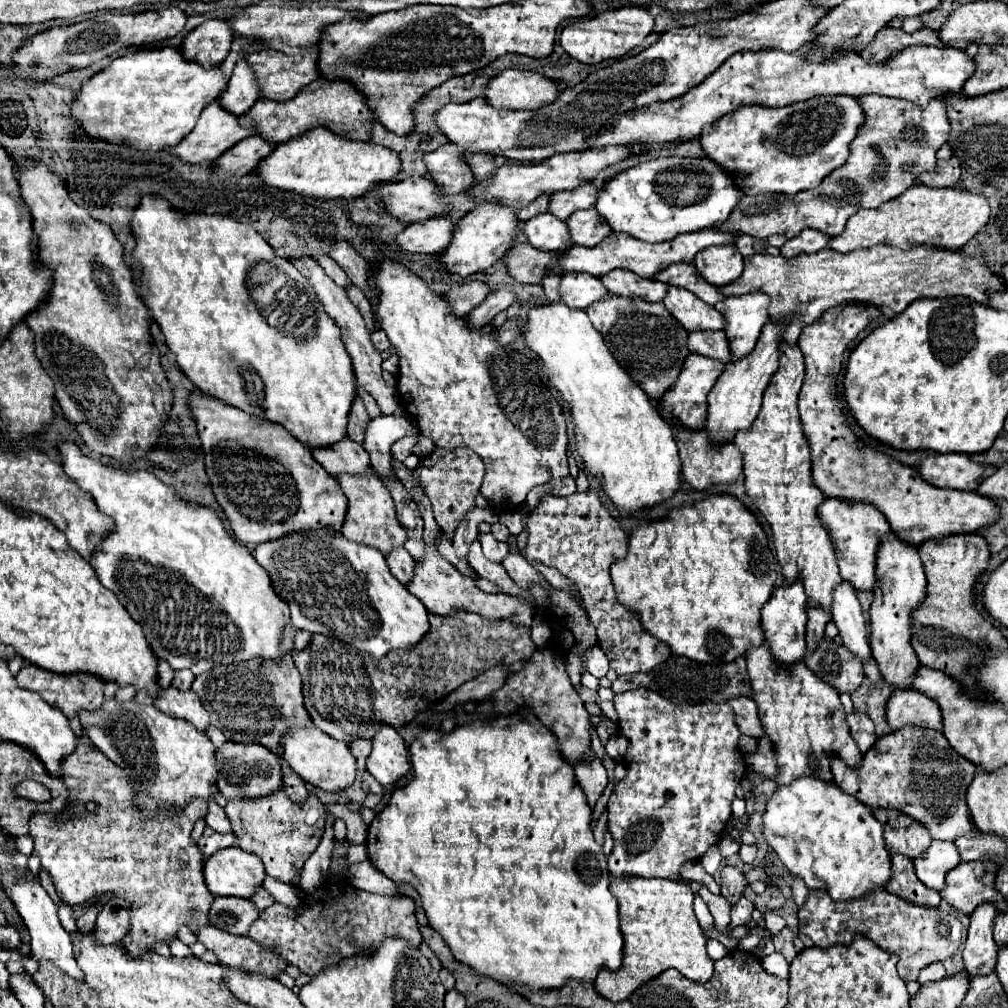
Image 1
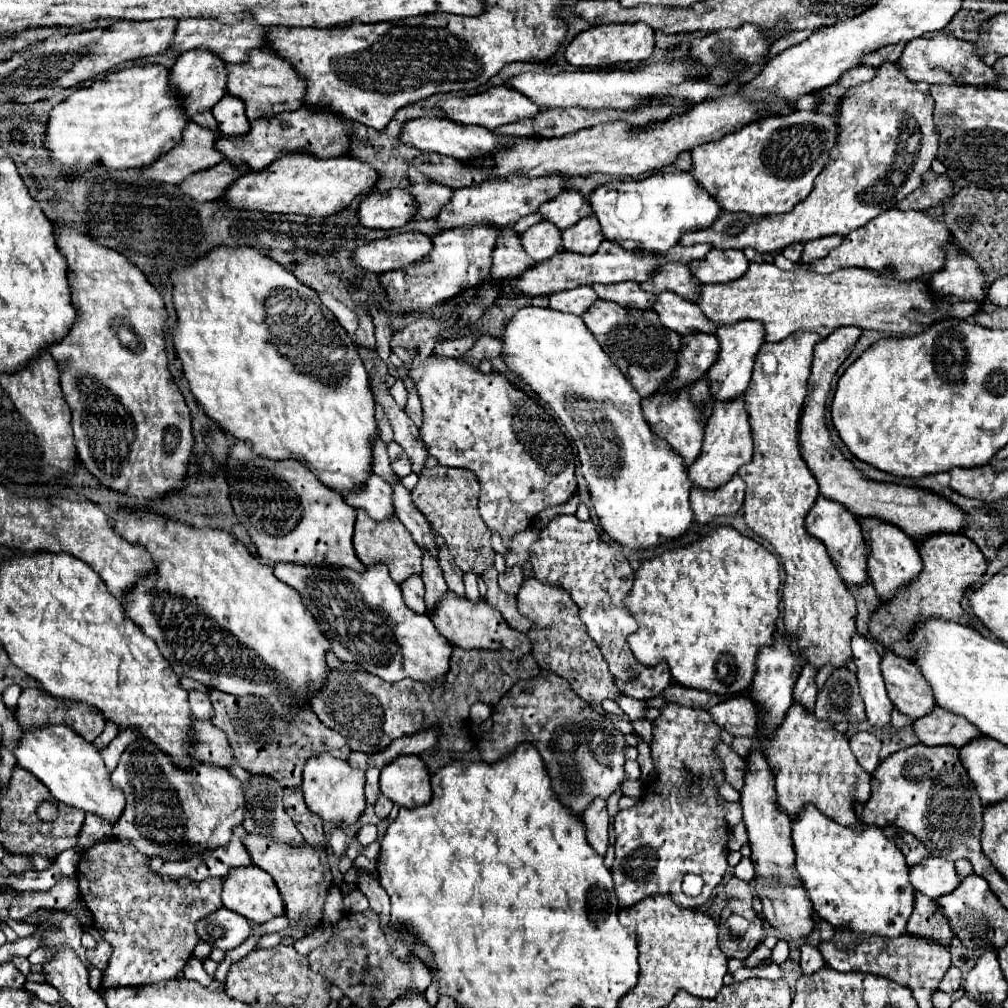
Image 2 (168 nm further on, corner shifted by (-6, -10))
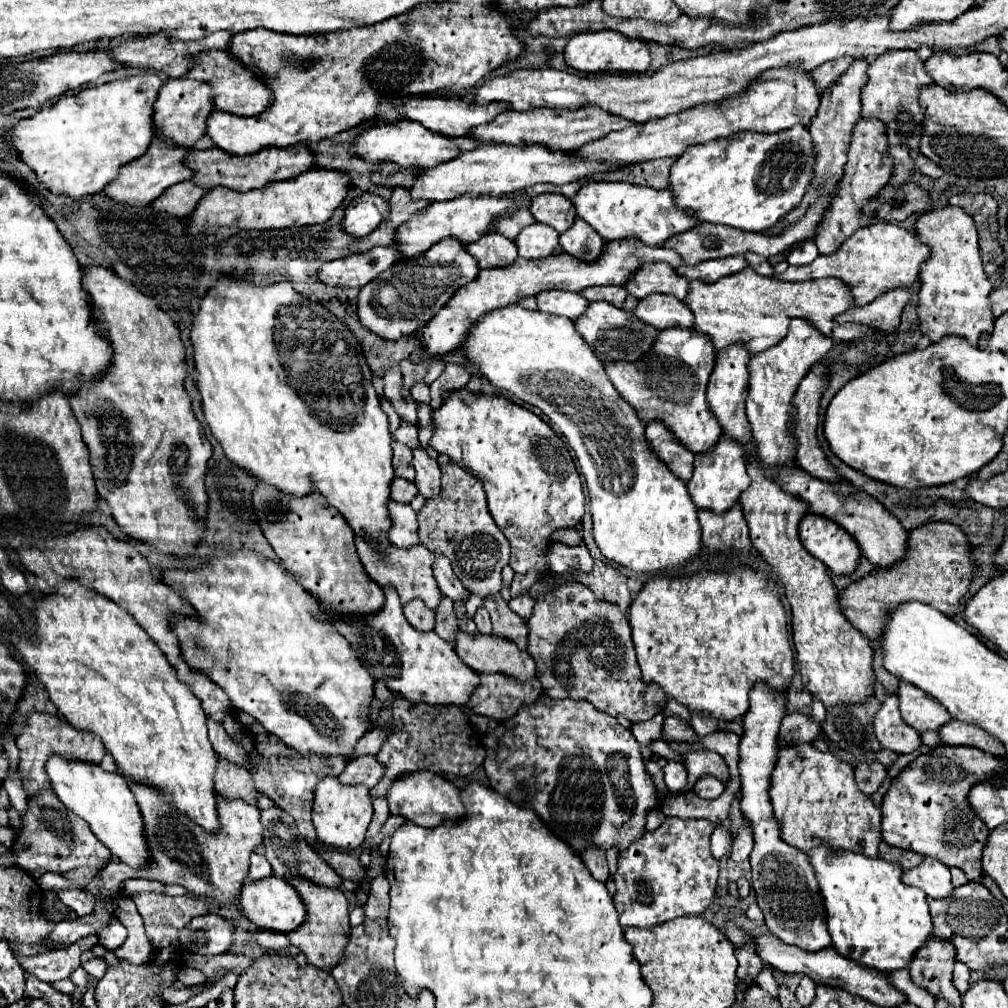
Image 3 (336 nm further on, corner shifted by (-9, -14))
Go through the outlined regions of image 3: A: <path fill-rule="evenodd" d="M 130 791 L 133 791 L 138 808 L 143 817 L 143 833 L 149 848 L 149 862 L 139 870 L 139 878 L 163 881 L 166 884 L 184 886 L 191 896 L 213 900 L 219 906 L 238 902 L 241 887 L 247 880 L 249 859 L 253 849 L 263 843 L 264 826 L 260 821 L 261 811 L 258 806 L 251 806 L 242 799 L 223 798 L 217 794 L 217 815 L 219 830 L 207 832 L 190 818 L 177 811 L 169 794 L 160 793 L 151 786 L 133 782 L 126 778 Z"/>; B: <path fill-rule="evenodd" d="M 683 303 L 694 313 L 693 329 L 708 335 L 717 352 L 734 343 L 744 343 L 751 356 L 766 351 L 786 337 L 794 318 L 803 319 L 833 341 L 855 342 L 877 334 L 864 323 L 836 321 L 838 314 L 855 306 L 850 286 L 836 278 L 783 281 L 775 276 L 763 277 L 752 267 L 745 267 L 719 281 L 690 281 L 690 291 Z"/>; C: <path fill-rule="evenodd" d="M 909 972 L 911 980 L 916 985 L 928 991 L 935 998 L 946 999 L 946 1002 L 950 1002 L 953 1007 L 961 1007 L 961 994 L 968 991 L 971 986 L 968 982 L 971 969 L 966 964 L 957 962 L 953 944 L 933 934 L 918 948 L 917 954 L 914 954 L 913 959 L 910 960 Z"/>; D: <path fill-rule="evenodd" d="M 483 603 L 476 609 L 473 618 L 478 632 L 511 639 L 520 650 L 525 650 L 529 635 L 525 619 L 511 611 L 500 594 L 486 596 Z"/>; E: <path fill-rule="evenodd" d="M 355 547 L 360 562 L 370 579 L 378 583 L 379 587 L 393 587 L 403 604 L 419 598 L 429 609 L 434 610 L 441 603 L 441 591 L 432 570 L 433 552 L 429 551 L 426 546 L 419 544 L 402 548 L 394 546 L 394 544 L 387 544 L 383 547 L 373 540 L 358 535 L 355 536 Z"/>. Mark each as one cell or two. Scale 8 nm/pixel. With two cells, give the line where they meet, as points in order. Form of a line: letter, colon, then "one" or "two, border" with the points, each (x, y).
A: one
B: one
C: two, border (956, 961), (952, 970), (952, 983), (960, 994)
D: two, border (483, 604), (488, 613), (492, 633)
E: one

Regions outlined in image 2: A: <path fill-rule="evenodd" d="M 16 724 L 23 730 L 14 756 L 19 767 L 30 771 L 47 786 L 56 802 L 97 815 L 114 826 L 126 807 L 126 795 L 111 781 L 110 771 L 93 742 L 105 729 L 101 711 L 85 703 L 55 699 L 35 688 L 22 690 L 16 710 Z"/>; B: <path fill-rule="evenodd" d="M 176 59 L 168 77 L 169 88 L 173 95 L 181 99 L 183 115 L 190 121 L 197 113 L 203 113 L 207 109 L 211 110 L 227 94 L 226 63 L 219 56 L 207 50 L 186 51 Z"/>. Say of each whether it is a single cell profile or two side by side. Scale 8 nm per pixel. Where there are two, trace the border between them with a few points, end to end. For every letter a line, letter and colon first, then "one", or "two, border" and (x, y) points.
A: two, border (23, 732), (35, 727), (63, 724), (92, 743)
B: one

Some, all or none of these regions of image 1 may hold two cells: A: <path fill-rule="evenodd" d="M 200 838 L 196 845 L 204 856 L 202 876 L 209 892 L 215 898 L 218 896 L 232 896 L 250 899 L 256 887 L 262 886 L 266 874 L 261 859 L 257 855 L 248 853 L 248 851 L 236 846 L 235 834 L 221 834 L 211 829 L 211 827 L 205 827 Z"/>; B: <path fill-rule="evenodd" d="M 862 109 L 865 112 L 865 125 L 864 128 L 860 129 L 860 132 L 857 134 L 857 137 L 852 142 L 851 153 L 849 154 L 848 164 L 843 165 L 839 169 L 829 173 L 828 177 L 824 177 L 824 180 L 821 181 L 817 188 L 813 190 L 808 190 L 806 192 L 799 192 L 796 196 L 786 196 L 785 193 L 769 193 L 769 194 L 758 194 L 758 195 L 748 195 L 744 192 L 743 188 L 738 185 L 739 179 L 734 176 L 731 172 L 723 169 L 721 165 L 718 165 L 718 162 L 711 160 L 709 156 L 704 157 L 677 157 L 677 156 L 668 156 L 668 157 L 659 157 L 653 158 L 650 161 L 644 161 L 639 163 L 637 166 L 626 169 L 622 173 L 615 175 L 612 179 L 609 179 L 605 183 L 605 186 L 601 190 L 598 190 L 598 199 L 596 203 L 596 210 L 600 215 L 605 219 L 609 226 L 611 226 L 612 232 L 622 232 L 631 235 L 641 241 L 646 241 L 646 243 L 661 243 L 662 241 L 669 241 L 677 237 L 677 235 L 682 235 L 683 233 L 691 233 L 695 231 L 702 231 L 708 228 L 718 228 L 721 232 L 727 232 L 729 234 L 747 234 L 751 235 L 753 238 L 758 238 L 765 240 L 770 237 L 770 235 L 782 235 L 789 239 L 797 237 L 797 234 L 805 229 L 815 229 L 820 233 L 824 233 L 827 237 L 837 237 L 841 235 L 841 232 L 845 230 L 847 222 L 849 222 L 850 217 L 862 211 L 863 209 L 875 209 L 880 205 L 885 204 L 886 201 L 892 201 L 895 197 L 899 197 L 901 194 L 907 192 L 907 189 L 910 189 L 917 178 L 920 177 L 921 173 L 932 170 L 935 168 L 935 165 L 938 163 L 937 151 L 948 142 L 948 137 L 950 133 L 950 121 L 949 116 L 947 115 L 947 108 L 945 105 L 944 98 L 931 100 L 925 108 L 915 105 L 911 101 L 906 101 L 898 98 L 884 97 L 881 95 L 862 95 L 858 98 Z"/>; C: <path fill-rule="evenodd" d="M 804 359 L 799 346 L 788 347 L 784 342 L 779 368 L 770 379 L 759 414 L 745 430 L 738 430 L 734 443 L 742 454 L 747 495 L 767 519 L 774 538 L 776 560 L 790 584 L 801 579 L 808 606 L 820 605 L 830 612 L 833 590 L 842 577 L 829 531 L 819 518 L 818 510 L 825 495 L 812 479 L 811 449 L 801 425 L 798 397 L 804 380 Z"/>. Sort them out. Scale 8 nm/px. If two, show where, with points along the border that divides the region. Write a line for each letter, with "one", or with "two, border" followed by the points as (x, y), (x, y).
A: two, border (235, 846), (221, 847), (204, 858)
B: two, border (745, 193), (724, 223), (718, 228)
C: one

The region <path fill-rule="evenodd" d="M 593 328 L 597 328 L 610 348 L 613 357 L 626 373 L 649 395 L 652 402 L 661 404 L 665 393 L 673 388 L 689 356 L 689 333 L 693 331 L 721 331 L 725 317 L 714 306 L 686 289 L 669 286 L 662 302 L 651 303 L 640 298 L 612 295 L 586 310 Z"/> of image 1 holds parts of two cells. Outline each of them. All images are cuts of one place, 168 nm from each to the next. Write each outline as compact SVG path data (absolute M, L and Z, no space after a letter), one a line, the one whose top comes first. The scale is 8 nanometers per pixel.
M669 286L668 293L662 303L689 333L725 329L726 321L723 314L686 289Z
M612 295L590 306L586 312L593 328L599 330L619 365L649 395L652 402L663 403L665 393L676 384L685 359L690 354L689 332L662 302L651 303L640 298Z

